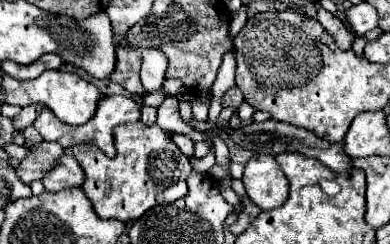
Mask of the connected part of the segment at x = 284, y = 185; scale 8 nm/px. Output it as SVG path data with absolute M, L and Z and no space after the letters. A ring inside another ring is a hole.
M254 155L244 169L246 195L260 209L276 209L288 197L288 179L272 155Z

